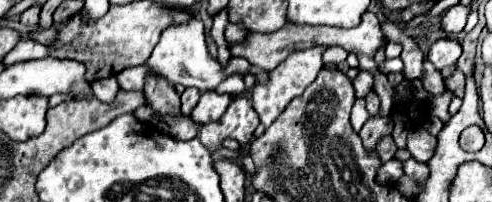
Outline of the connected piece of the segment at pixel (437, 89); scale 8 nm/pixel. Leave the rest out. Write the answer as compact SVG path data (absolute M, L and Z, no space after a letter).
M424 58L424 74L422 74L422 86L426 92L432 92L434 96L440 96L446 88L444 88L444 78L440 76L440 72L434 68L434 64Z

